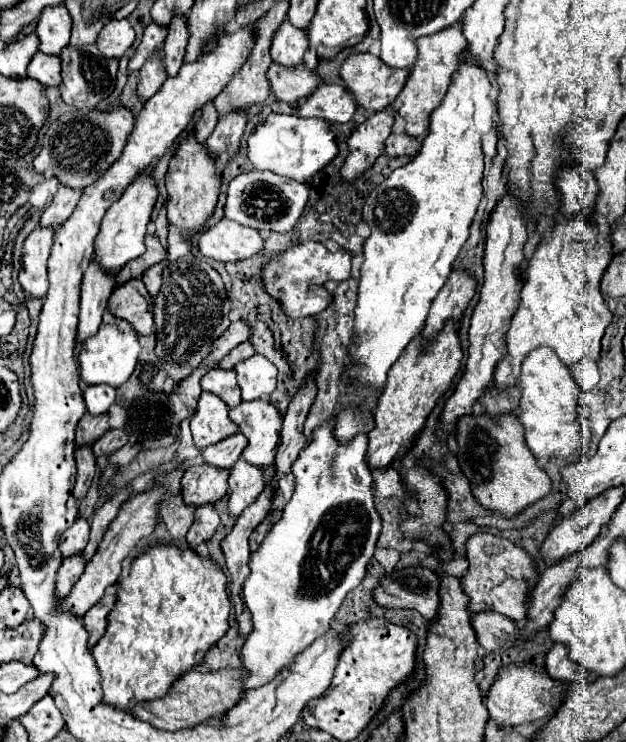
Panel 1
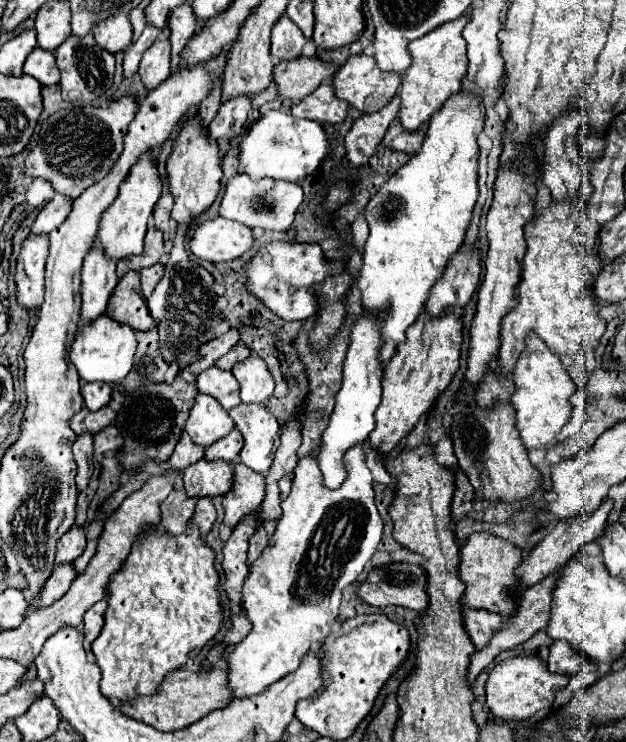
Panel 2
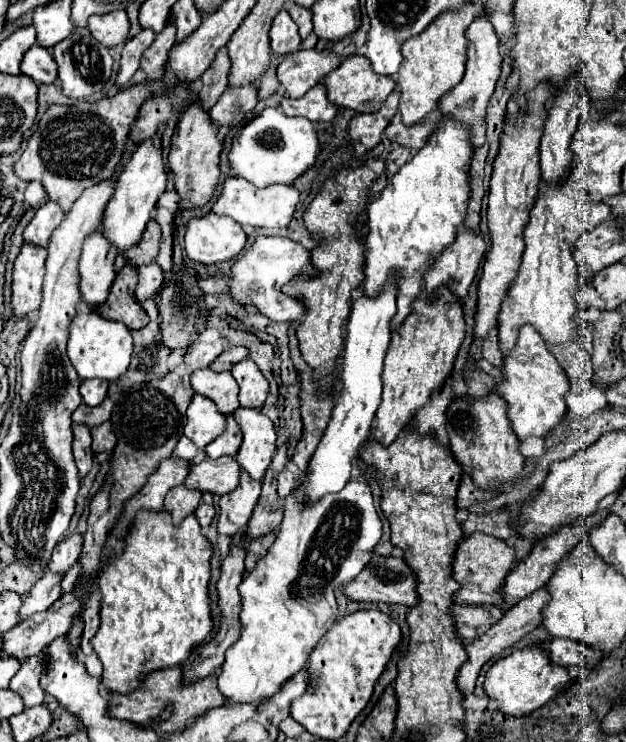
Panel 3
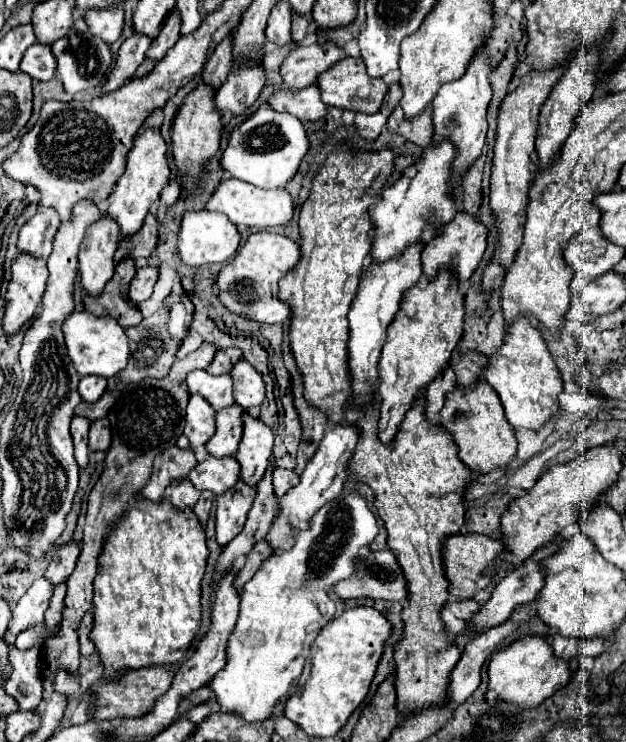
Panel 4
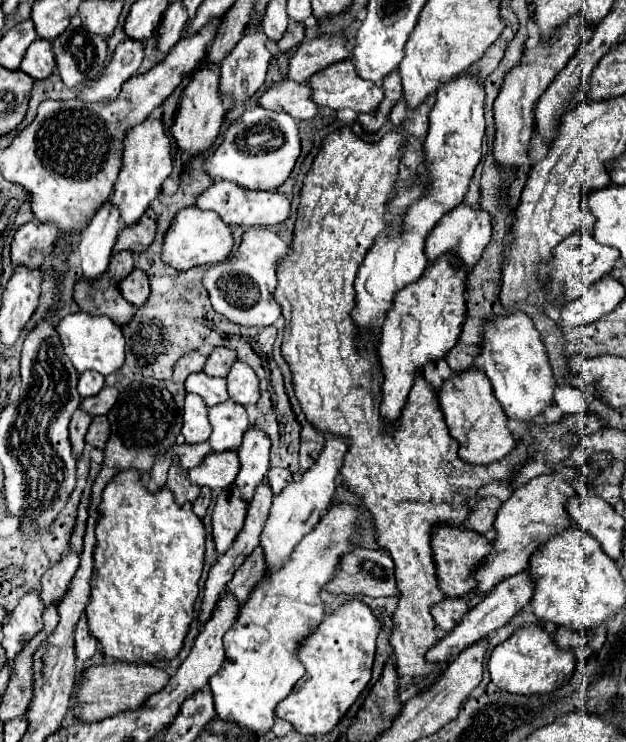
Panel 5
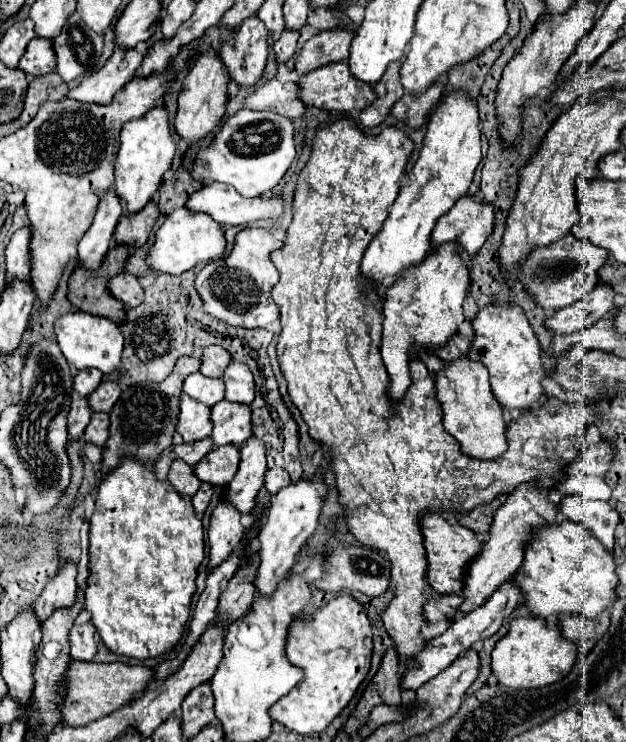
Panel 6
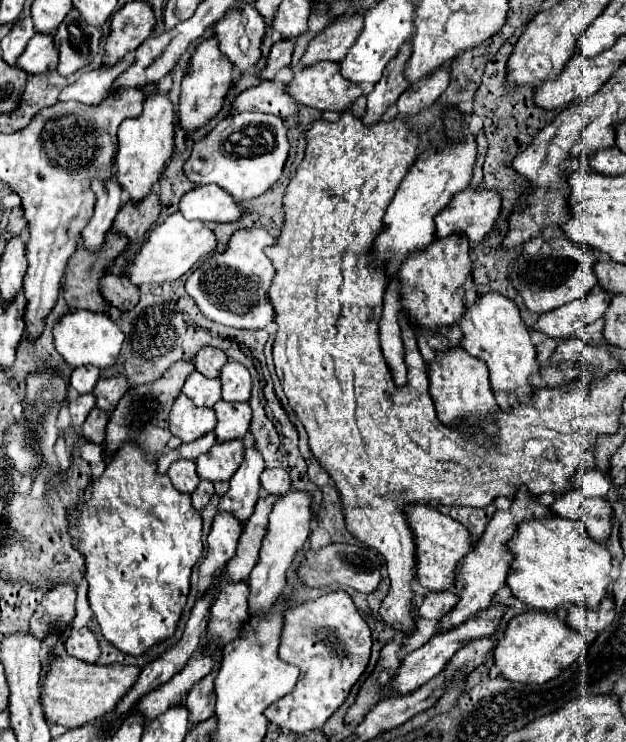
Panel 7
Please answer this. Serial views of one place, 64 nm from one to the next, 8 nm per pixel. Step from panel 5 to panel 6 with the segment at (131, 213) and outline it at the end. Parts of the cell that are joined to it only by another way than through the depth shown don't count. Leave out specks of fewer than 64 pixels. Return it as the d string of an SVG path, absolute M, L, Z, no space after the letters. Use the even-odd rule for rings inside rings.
M154 108L148 112L148 116L142 116L140 120L126 122L120 132L120 150L116 156L116 182L114 192L124 204L126 214L140 212L152 196L158 192L162 184L162 176L170 170L172 156L174 156L174 140L170 134L170 122L168 112L164 108ZM112 190L102 192L102 202L98 206L94 222L78 244L78 258L82 268L98 270L102 266L110 250L116 224L122 214L124 214L122 206L118 204L118 198L114 196L114 192Z

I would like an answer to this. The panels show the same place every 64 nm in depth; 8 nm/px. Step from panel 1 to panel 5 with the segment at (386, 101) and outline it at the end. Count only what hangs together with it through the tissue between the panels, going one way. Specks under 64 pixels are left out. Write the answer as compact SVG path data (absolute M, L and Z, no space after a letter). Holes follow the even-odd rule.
M350 58L342 60L342 62L336 62L334 66L330 68L324 68L322 72L314 74L310 78L310 88L314 92L314 102L318 106L328 106L332 110L342 110L342 108L350 108L354 112L374 112L378 108L378 104L382 102L384 98L384 90L374 84L374 82L368 82L364 78L360 78L360 74L356 72L354 68L354 62Z

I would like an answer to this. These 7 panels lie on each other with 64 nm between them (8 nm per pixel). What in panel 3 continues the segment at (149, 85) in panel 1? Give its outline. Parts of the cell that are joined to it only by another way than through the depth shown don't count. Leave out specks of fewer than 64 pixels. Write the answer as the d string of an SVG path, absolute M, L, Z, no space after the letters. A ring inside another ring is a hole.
M168 24L160 34L156 34L152 46L142 54L140 68L144 70L150 82L162 82L172 46L174 46L174 24Z

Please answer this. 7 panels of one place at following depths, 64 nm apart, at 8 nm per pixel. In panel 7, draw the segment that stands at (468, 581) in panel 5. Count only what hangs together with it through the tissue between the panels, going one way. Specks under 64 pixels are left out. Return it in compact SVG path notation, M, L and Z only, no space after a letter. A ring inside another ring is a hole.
M422 504L408 506L406 516L418 544L418 582L430 592L454 592L454 570L460 564L460 560L474 548L468 528L452 520L450 516L440 514L436 508Z

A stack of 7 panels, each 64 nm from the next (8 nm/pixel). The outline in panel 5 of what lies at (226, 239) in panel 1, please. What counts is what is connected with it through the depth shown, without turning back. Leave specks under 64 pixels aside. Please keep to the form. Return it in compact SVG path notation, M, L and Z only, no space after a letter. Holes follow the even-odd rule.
M192 206L192 208L180 210L170 230L166 232L162 260L184 272L184 270L190 270L192 266L224 262L230 256L232 248L234 248L234 236L230 226L222 222L222 218L216 212L206 212Z

